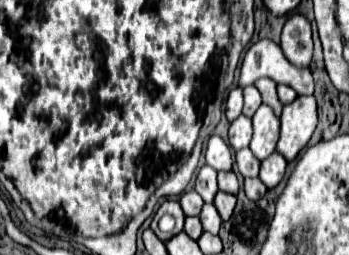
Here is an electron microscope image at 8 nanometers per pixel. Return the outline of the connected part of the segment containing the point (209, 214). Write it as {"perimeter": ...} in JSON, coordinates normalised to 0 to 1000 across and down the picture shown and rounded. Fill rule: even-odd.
{"perimeter":[[[585,800],[579,831],[573,831],[573,863],[579,863],[579,886],[585,886],[590,910],[625,918],[625,902],[636,886],[636,855],[630,855],[630,839],[625,839],[613,800]]]}

